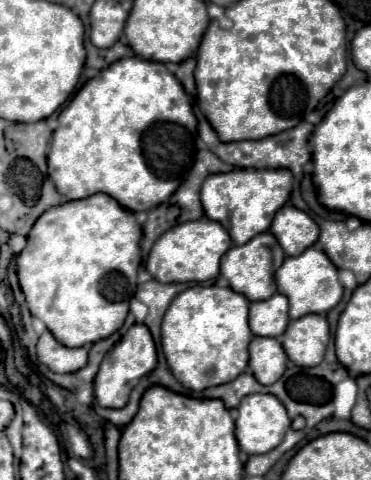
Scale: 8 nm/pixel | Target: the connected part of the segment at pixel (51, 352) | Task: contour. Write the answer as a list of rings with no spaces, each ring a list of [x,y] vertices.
[[[50,331],[42,333],[42,337],[38,339],[36,353],[38,353],[38,361],[54,373],[76,373],[88,361],[88,349],[86,347],[68,349],[64,345],[60,345],[52,337]]]

